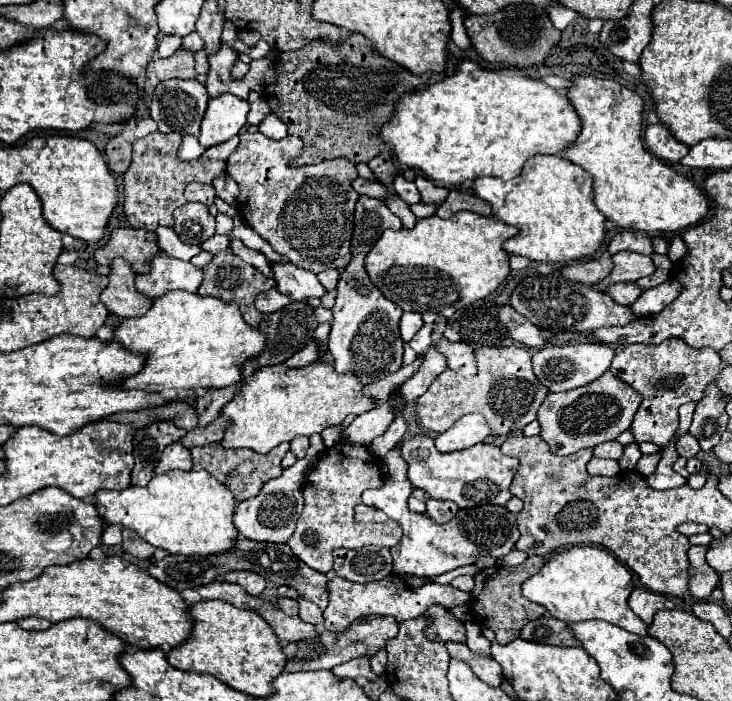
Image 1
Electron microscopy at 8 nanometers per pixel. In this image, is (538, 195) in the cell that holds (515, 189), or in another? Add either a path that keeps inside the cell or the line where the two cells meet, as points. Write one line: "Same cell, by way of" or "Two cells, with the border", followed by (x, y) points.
Same cell, by way of (527, 204)

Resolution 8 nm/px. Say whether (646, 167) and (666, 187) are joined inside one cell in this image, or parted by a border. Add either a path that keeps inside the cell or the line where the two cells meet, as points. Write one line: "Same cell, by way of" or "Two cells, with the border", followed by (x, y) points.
Same cell, by way of (650, 180)

